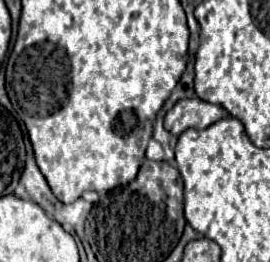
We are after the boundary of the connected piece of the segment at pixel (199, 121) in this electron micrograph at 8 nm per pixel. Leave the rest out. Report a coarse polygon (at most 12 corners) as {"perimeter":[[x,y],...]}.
{"perimeter":[[181,99],[165,115],[165,129],[205,129],[227,111],[207,101]]}

